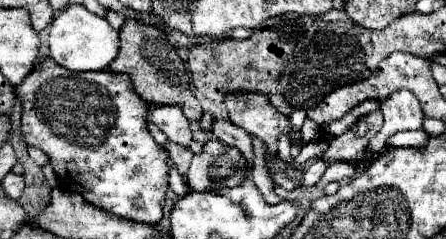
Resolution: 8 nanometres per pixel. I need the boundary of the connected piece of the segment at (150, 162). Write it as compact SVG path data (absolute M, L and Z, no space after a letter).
M42 59L34 71L16 87L22 101L22 133L30 147L42 149L50 157L60 189L80 193L88 203L136 223L158 223L162 219L164 193L168 189L168 153L148 131L148 103L140 99L128 75L112 71L72 73L54 67L54 59Z

